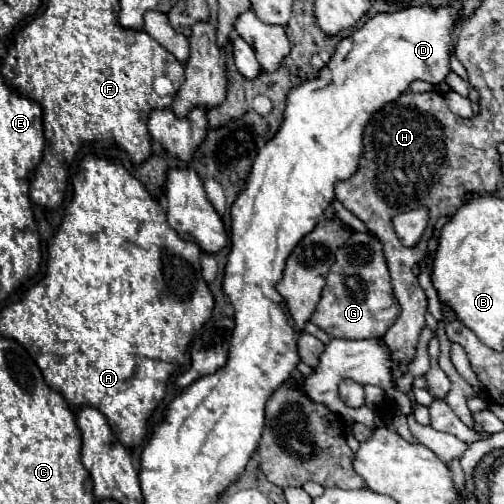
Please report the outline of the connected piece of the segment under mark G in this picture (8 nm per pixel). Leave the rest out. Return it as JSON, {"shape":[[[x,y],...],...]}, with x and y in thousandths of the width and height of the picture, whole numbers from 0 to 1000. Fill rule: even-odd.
{"shape":[[[696,458],[696,470],[665,502],[665,522],[649,542],[649,562],[617,641],[633,645],[657,673],[748,673],[780,645],[792,621],[752,474],[736,462]]]}

